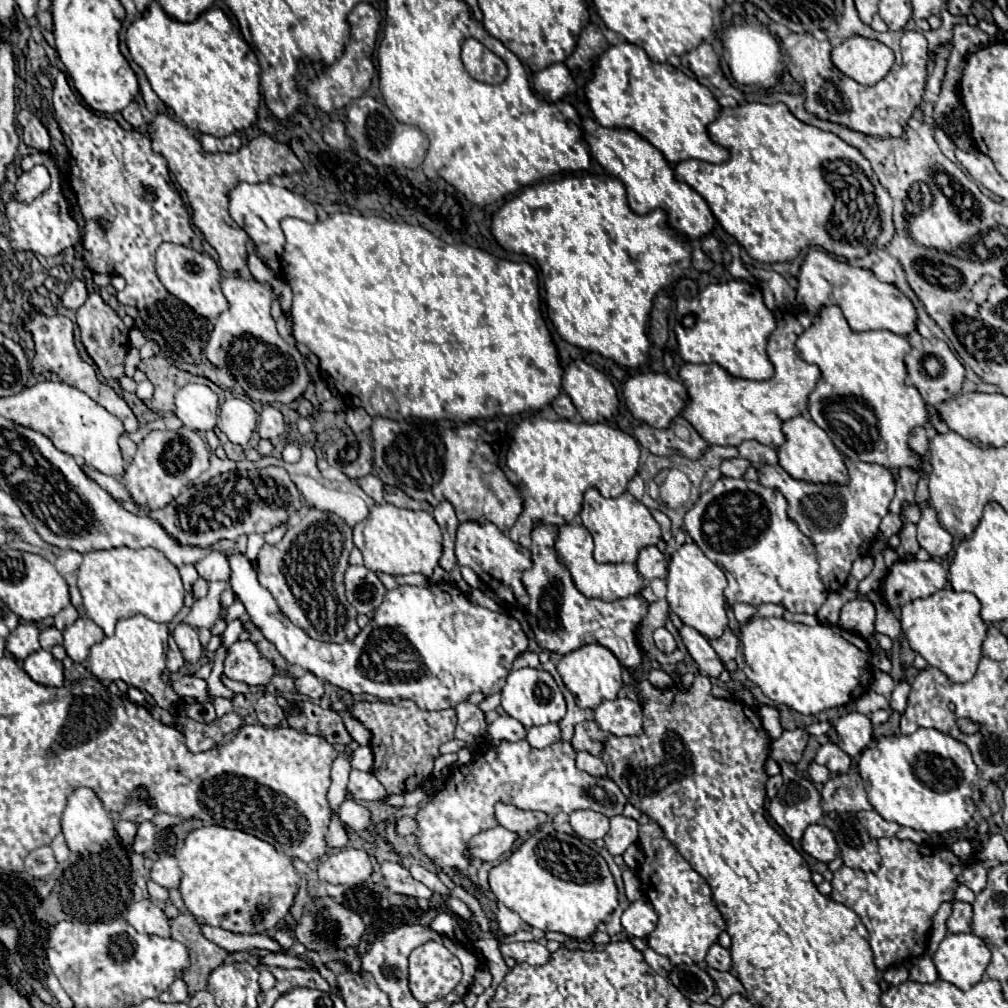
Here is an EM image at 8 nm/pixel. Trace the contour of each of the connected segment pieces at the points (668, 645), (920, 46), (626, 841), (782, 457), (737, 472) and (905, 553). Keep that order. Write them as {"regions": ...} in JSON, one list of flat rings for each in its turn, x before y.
{"regions":[[[657,628,655,634,653,634,653,640,655,640,655,646,663,652,673,652,675,650,675,638,669,634,667,628]],[[919,32,903,34,901,66,895,66,875,86,843,84,843,72,839,72,831,62,831,44,827,40,815,40,811,34,789,34,783,40,783,48,789,54,789,74,803,88,805,110,821,120,841,124,853,132,861,132,873,138,897,138,905,132,911,114,921,106,925,98,929,44]],[[613,816,611,818,611,830,605,834,605,848,611,856,623,854,635,840,637,840,639,824,625,816]],[[795,416,791,420,785,420,783,434,785,434,785,444,777,448,777,456,779,464,785,468,789,476,805,482,837,482,837,484,847,482,847,468,843,464,843,456,833,446,825,430,821,430,811,418]],[[733,458,733,460,725,460,721,464,721,472,725,476,731,476,731,478,741,478,747,472,749,466,751,466,749,460,745,460,745,458]],[[915,524,903,526,903,530,901,530,901,544,895,550,899,554,899,560,911,560,917,554,919,548,921,546,917,544,917,538,915,538]]]}

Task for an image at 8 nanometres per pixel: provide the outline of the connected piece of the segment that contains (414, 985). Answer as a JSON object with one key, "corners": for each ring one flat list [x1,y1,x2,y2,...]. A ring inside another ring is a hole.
{"corners":[[425,942,409,956,409,990,415,1000,439,1000,461,980,459,960,439,942]]}

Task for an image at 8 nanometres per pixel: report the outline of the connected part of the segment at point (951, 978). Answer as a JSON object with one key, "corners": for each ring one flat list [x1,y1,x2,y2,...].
{"corners":[[973,932,947,934,933,954,939,978,955,984,961,990,977,984,991,960,991,950]]}

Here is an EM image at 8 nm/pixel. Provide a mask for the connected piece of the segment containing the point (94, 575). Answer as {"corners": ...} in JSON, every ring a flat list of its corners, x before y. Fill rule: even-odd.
{"corners":[[111,548,83,554,77,586,83,596,85,616,103,628,107,636,113,634,119,618,143,614,153,622,168,624,183,608,185,588,179,570,155,548]]}

